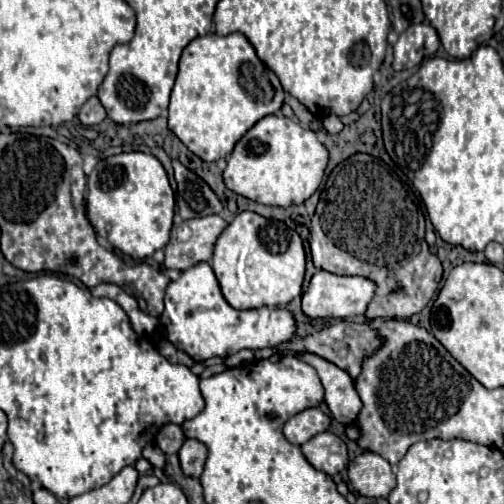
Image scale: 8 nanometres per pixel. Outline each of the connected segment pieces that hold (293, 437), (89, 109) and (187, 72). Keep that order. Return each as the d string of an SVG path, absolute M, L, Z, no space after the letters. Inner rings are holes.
M308 407L284 423L284 437L294 445L302 445L316 433L326 431L328 425L328 415L324 415L318 407Z
M90 97L90 99L82 105L82 109L80 109L80 113L78 113L78 119L80 119L80 123L86 125L86 127L98 125L98 123L102 123L102 121L106 119L104 107L100 105L98 97Z
M242 33L196 37L180 57L176 85L170 97L168 127L202 161L218 161L232 153L240 137L262 117L274 115L284 105L284 89L256 55Z

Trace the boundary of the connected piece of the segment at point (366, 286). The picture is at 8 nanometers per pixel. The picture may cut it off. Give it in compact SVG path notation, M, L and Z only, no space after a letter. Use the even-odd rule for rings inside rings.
M318 269L302 295L302 311L310 319L348 319L362 315L374 295L374 283L366 277L340 277Z

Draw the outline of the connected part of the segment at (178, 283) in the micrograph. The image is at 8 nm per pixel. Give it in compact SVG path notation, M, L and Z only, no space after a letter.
M208 263L194 265L182 271L182 275L166 287L166 309L160 315L160 329L168 341L188 353L194 361L206 361L210 357L230 357L242 349L276 347L294 335L294 317L288 309L248 309L238 311L226 303L216 275Z

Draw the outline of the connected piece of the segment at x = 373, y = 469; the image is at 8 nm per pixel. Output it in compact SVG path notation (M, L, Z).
M364 451L348 465L348 477L352 487L364 497L388 497L396 487L396 475L390 463L370 451Z

